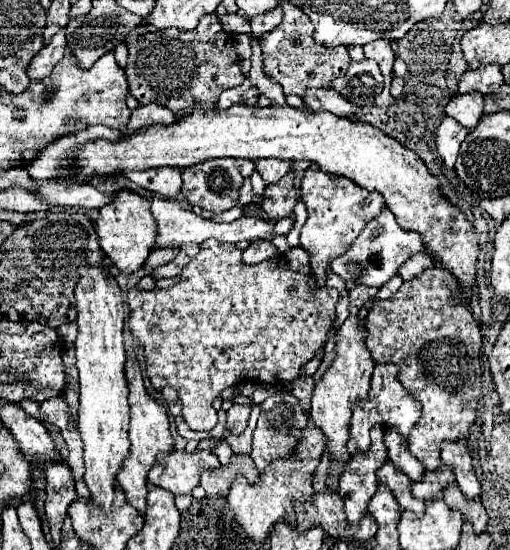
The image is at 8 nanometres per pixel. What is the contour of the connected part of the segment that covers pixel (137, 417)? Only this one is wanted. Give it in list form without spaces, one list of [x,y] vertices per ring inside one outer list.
[[[134,354],[126,356],[126,380],[128,380],[128,390],[130,390],[130,454],[124,458],[122,468],[118,470],[118,484],[126,492],[128,502],[144,514],[146,510],[146,474],[156,462],[156,456],[162,452],[170,452],[174,446],[172,434],[170,434],[170,424],[168,424],[168,414],[166,408],[148,394],[142,382],[140,366]]]

